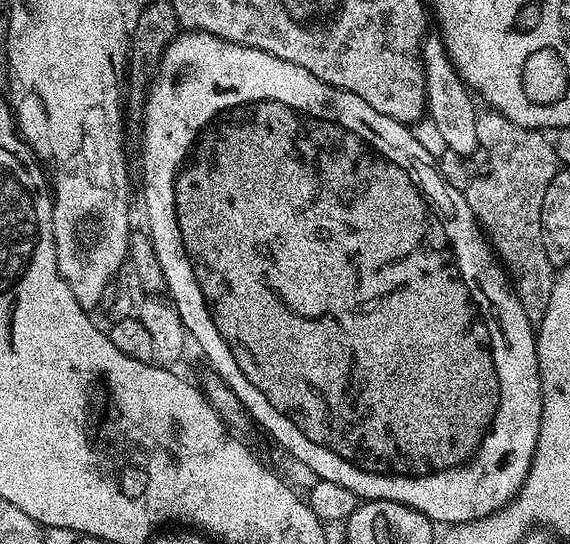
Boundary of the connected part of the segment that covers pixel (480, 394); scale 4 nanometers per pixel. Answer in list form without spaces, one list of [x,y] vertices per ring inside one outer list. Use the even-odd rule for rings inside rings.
[[[185,30],[178,34],[166,49],[160,67],[152,79],[148,99],[145,101],[143,137],[144,215],[148,218],[146,234],[152,239],[154,253],[158,253],[158,265],[162,265],[167,294],[176,312],[182,317],[185,332],[190,336],[191,342],[193,339],[200,346],[201,353],[208,358],[208,363],[212,366],[209,368],[219,375],[220,380],[236,394],[241,408],[252,414],[253,421],[260,423],[262,430],[272,434],[272,439],[278,446],[285,447],[292,459],[302,461],[302,465],[306,465],[315,473],[317,479],[334,481],[334,485],[342,485],[342,489],[350,489],[350,493],[354,493],[364,501],[370,499],[398,501],[402,505],[413,507],[436,525],[469,523],[487,515],[495,515],[501,507],[516,498],[516,494],[528,476],[538,441],[538,429],[542,421],[542,381],[538,369],[534,324],[526,317],[509,280],[508,272],[504,270],[480,224],[476,222],[464,192],[454,189],[440,176],[437,160],[422,149],[422,145],[415,140],[413,132],[405,124],[386,117],[386,113],[378,113],[378,109],[366,105],[362,97],[354,97],[351,91],[343,91],[326,85],[326,81],[318,81],[318,77],[314,77],[314,73],[306,73],[302,65],[282,61],[282,57],[274,57],[262,49],[243,47],[226,41],[222,37],[214,37],[205,31]]]

